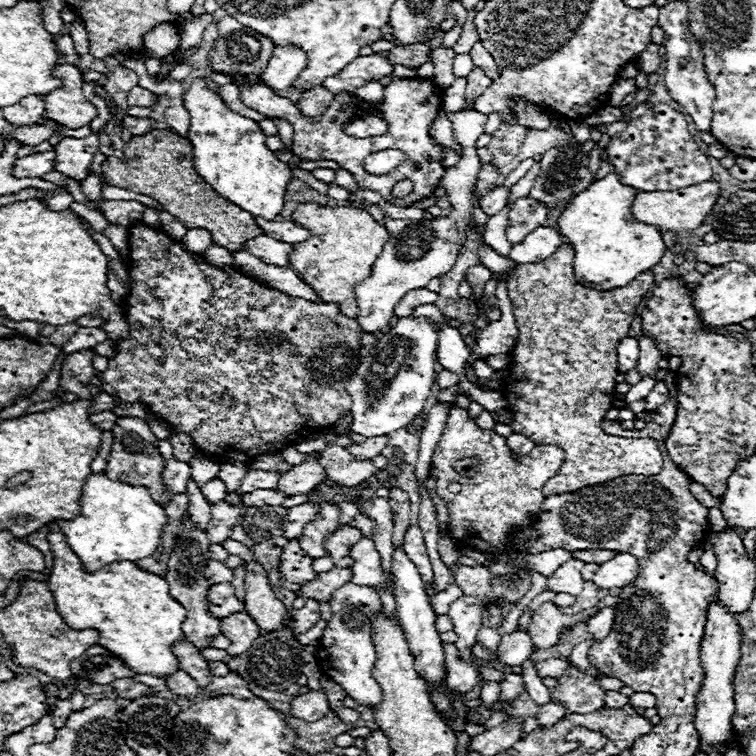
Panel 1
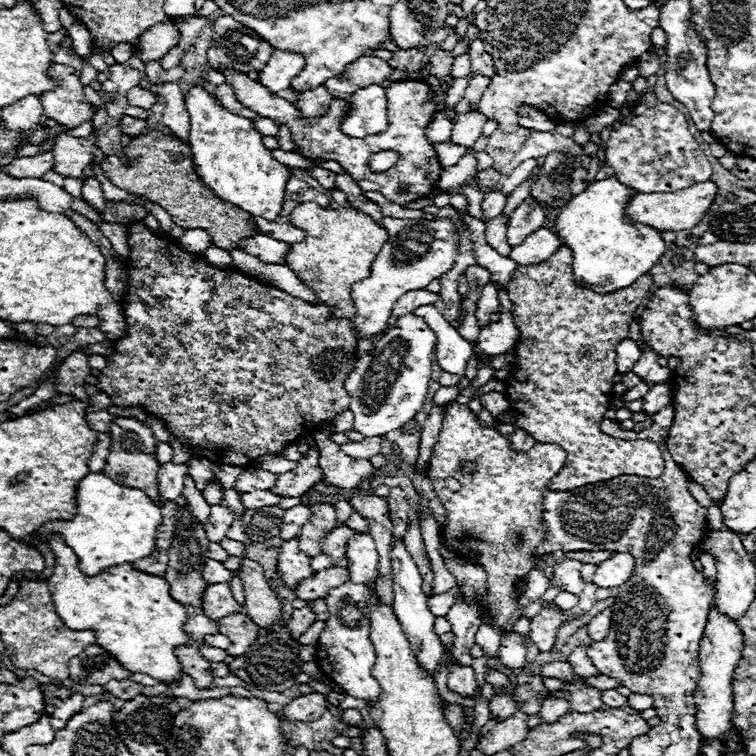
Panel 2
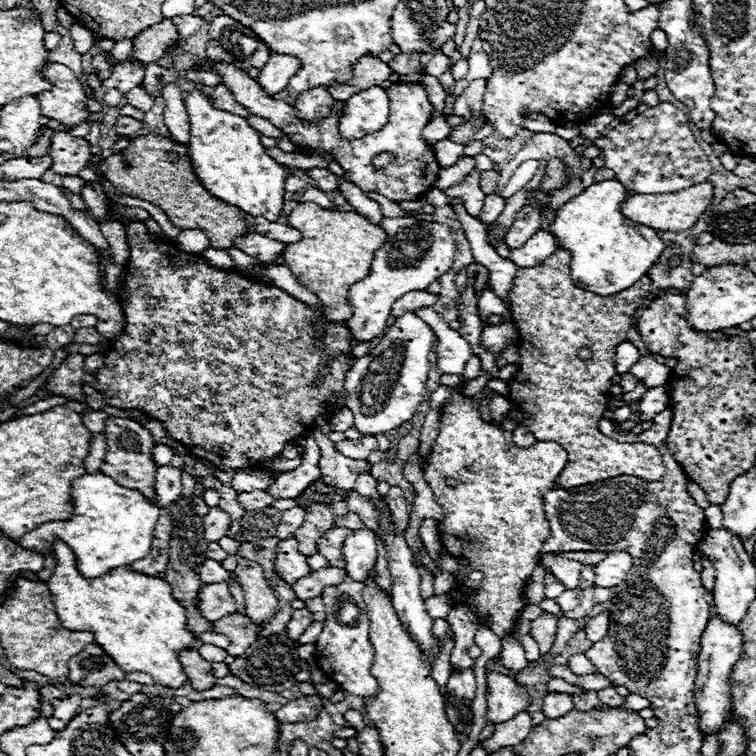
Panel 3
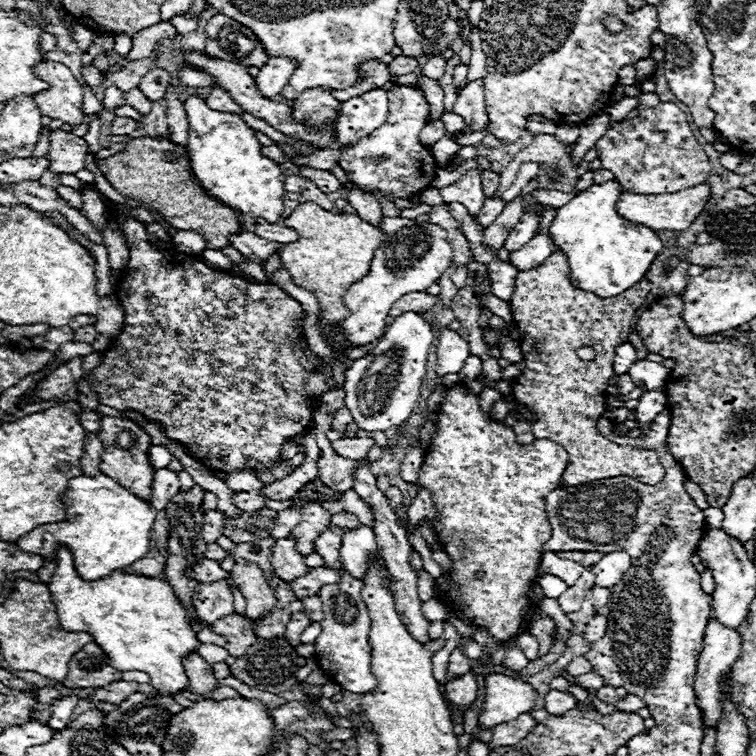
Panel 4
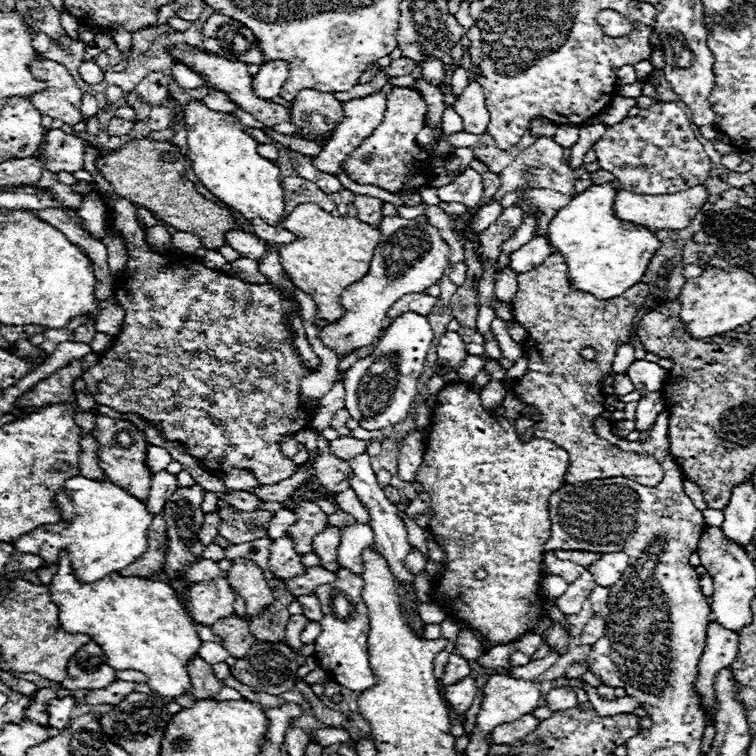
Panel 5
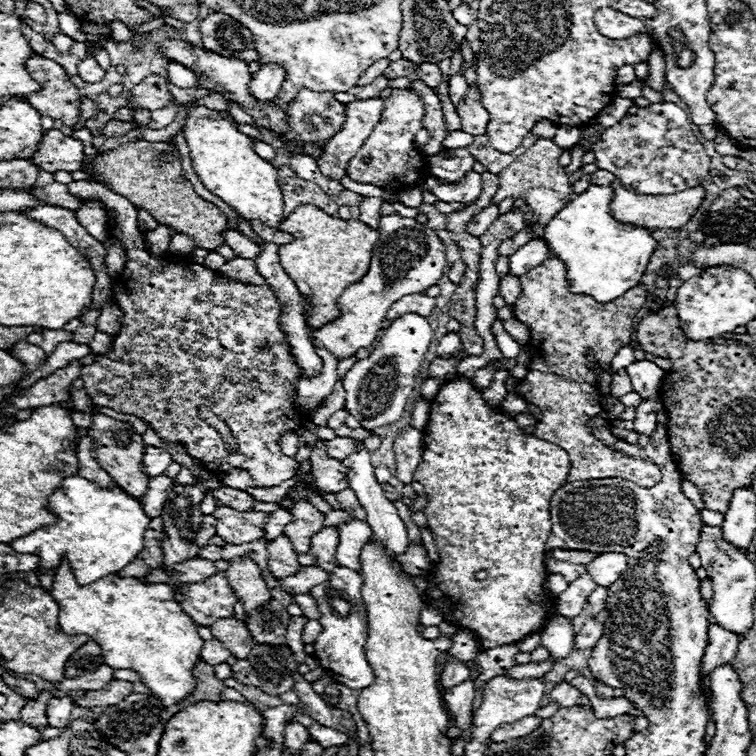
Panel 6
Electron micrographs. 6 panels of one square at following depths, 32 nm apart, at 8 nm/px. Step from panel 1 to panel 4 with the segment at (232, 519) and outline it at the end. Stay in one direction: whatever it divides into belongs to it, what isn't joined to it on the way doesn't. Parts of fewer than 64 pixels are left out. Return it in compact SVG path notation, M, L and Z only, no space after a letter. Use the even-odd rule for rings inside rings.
M210 510L204 514L204 528L202 528L202 536L204 542L216 542L218 536L222 536L222 526L224 526L224 514L220 510Z

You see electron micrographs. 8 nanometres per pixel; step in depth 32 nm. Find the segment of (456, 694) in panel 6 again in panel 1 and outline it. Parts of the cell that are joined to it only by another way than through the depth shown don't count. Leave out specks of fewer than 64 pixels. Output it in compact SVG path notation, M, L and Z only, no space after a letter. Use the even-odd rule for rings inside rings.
M444 644L444 658L446 658L446 670L448 670L448 686L450 690L456 690L460 694L470 692L476 684L476 670L472 664L466 664L458 658L454 644Z

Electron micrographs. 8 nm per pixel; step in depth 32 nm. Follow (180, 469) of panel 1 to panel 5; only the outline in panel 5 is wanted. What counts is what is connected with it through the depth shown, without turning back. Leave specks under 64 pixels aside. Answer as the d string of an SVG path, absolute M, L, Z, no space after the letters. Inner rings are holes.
M166 470L154 474L152 484L150 484L150 494L144 500L144 504L148 504L148 512L154 512L154 516L160 514L164 504L168 502L168 498L176 492L176 488L178 488L176 476L168 474Z

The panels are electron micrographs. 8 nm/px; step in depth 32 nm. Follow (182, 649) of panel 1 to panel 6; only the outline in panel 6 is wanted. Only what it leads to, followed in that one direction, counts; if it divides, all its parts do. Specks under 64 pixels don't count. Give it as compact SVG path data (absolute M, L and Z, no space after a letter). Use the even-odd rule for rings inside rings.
M200 660L196 664L196 668L194 668L194 676L196 676L194 698L198 702L204 702L204 700L208 700L208 702L220 702L222 700L220 694L224 692L226 686L222 684L222 680L218 680L214 676L214 668L210 664L206 664L206 662Z

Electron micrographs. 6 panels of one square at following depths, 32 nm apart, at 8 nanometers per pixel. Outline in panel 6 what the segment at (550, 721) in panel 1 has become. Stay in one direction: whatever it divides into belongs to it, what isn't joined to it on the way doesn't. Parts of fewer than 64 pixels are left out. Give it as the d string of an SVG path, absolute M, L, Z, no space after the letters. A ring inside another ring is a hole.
M562 682L562 684L558 684L558 686L550 692L550 698L556 700L562 708L566 708L566 706L578 706L578 704L580 704L580 690L574 688L574 686L568 684L568 682Z

